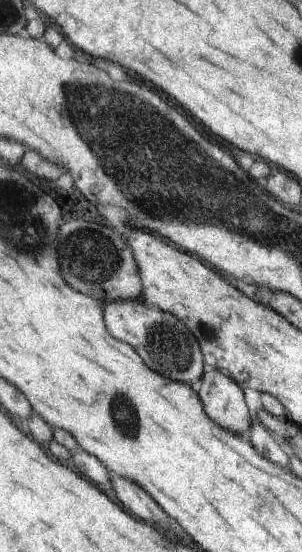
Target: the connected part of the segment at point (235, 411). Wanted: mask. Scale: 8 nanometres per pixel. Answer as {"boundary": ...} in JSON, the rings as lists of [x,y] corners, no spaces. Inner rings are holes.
{"boundary":[[[219,369],[207,371],[202,380],[200,396],[206,412],[225,429],[241,434],[249,440],[253,413],[249,413],[240,383],[227,377]]]}

